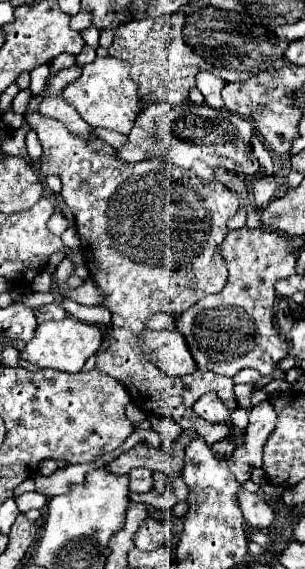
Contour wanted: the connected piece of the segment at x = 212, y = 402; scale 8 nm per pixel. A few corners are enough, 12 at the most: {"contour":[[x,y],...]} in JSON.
{"contour":[[216,392],[194,404],[194,414],[212,424],[230,424],[230,410]]}

